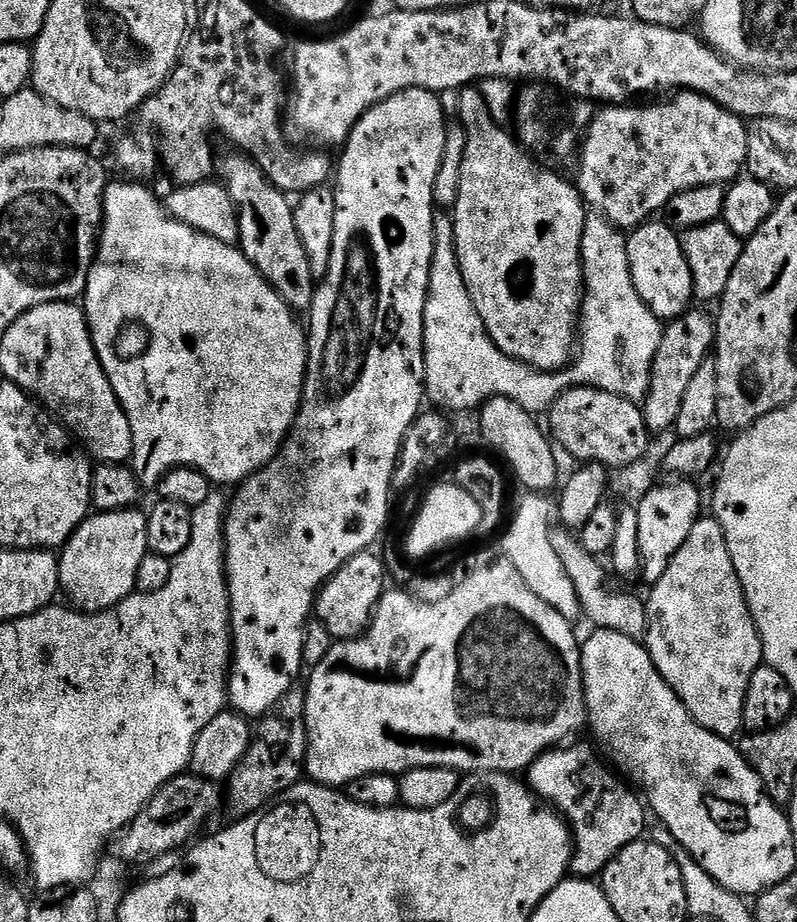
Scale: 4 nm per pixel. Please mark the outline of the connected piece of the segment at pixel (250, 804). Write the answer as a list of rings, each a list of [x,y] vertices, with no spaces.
[[[293,690],[286,693],[269,710],[268,715],[255,725],[244,760],[238,762],[226,781],[226,808],[228,804],[232,818],[251,816],[253,812],[267,809],[277,796],[290,791],[295,784],[305,779],[308,758],[305,714],[304,692]]]

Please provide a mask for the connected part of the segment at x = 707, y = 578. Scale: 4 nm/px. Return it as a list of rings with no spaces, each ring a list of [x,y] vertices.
[[[704,514],[694,522],[686,542],[682,542],[678,554],[674,554],[670,566],[666,566],[666,574],[651,585],[649,592],[652,593],[646,596],[648,631],[643,643],[658,674],[662,674],[670,690],[678,694],[686,710],[703,728],[716,736],[739,737],[744,728],[746,690],[754,670],[762,666],[764,647],[760,645],[760,632],[748,609],[742,582],[738,582],[738,574],[726,546],[726,534],[722,534],[722,526],[715,515]]]

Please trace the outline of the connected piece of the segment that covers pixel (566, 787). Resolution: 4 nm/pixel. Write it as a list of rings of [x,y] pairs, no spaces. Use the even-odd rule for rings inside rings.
[[[557,746],[543,752],[527,768],[526,783],[570,825],[574,837],[571,871],[580,878],[596,878],[627,844],[645,835],[646,804],[607,763],[599,764],[590,749],[568,747]]]

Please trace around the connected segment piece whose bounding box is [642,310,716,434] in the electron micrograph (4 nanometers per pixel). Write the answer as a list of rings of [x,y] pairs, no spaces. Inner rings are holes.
[[[689,310],[683,316],[677,316],[665,327],[664,337],[658,346],[658,354],[652,363],[652,377],[648,394],[642,401],[644,424],[649,433],[664,432],[675,429],[678,409],[682,406],[682,398],[690,386],[694,374],[698,374],[698,366],[709,359],[714,348],[716,329],[711,315]]]

